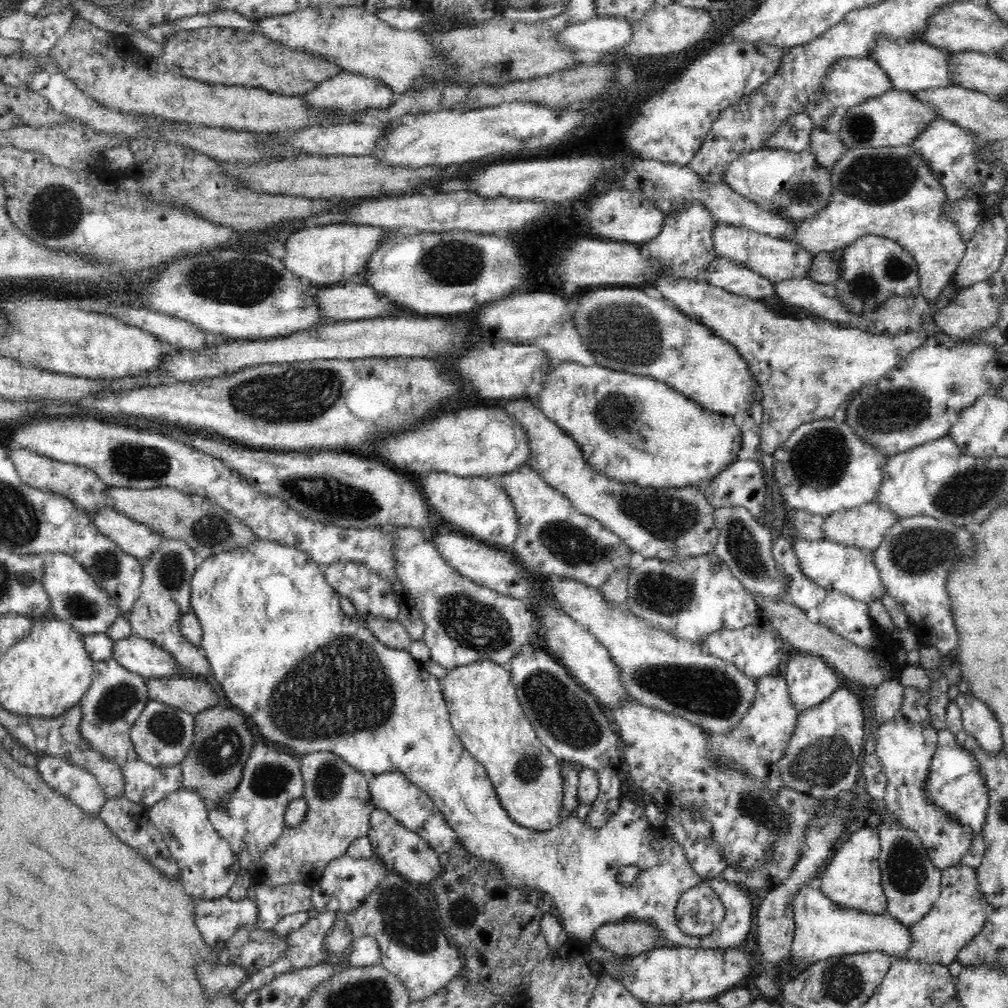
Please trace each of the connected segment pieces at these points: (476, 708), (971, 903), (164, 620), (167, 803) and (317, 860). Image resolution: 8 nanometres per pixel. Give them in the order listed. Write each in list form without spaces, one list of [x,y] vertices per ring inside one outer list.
[[[478,657],[446,669],[441,685],[456,734],[473,759],[486,767],[501,804],[513,821],[537,831],[548,831],[559,826],[563,820],[565,795],[558,759],[538,740],[533,726],[526,718],[511,681],[511,672],[503,664],[488,657]]]
[[[954,865],[941,871],[941,893],[931,911],[922,920],[908,926],[909,943],[897,960],[918,961],[950,966],[957,954],[974,933],[980,932],[990,914],[987,904],[977,894],[976,869]]]
[[[162,537],[157,547],[148,556],[139,558],[141,568],[141,595],[134,604],[129,616],[132,635],[151,640],[172,651],[178,661],[194,674],[194,677],[206,679],[209,660],[200,656],[200,652],[181,635],[177,618],[191,604],[193,576],[200,561],[196,550],[182,539]]]
[[[179,789],[146,809],[151,825],[160,831],[173,860],[180,867],[180,880],[185,893],[192,899],[217,899],[227,895],[236,878],[232,870],[233,849],[211,822],[211,810],[200,792]]]
[[[311,752],[305,754],[301,759],[302,771],[307,781],[307,794],[305,795],[309,806],[307,818],[297,826],[287,826],[277,842],[274,842],[256,863],[256,872],[253,876],[257,880],[256,883],[261,886],[278,888],[278,886],[285,886],[296,881],[313,885],[321,879],[321,874],[328,863],[348,853],[354,840],[370,837],[372,816],[377,810],[369,785],[371,775],[355,769],[348,764],[348,761],[332,752]]]

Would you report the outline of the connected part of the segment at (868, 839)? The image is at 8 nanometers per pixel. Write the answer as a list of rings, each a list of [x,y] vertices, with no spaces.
[[[875,825],[862,827],[850,836],[842,848],[837,850],[836,856],[828,861],[828,865],[822,866],[817,874],[822,892],[840,908],[844,910],[857,910],[862,912],[862,915],[868,915],[868,917],[886,917],[889,915],[887,899],[881,886],[881,868],[879,867],[878,860],[881,854],[881,840],[879,836],[880,833]]]

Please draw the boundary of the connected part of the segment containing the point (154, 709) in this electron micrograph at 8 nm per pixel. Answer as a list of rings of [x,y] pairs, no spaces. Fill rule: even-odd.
[[[151,701],[132,726],[132,741],[144,761],[156,766],[181,763],[192,750],[196,740],[196,718],[192,713],[160,701]]]

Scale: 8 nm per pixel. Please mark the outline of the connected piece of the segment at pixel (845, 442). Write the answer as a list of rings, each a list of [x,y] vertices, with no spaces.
[[[834,419],[800,425],[772,455],[774,477],[784,504],[823,517],[873,502],[881,468],[888,460],[864,445],[844,421]]]

